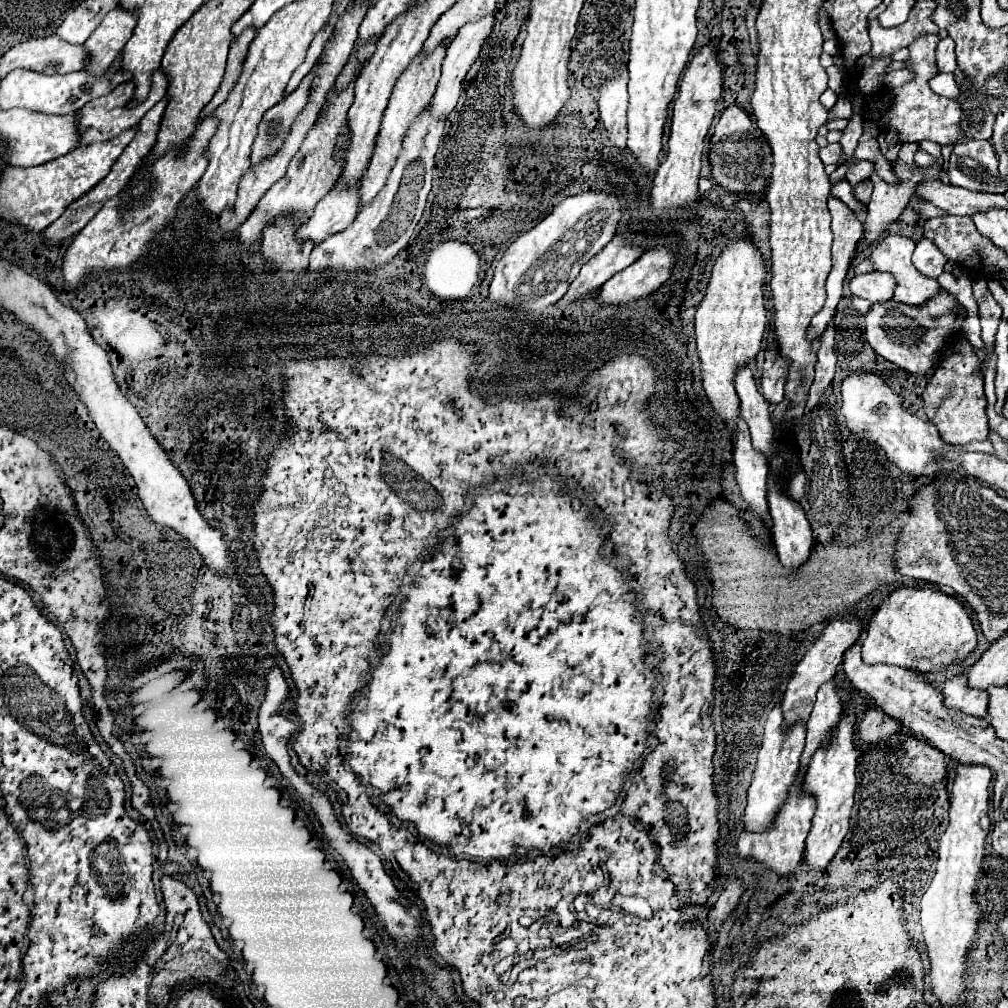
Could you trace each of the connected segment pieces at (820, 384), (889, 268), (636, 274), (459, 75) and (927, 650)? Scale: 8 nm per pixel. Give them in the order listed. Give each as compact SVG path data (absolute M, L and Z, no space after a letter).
M834 322L828 324L828 330L822 336L822 346L818 350L818 364L816 364L816 378L810 388L810 396L806 402L806 412L818 406L818 402L824 398L826 386L830 386L834 378L834 366L836 366L836 354L834 354Z
M888 234L872 246L868 260L874 264L874 270L894 274L894 300L906 304L922 304L926 298L934 296L940 290L940 284L922 276L912 266L910 252L914 252L914 242L910 238Z
M666 248L644 252L636 262L618 272L600 288L596 302L600 306L636 302L656 290L664 280L668 280L672 264L674 258Z
M488 14L486 18L482 18L480 22L474 22L474 24L466 24L462 26L462 30L456 34L456 38L450 42L450 46L446 46L446 58L444 58L444 64L442 64L442 76L438 80L438 86L436 86L436 92L434 92L434 98L430 102L430 114L438 120L446 120L448 114L454 110L456 102L458 102L458 96L462 92L462 80L470 68L470 64L476 60L484 40L488 38L490 30L492 30L492 22L494 22L494 14Z
M898 588L870 620L862 660L866 664L894 664L906 670L934 672L964 662L976 646L976 630L958 600L936 588Z

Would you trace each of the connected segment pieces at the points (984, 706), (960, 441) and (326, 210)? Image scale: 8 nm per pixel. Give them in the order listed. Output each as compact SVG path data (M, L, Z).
M960 674L952 680L946 680L942 692L944 692L944 698L946 698L946 706L958 708L960 712L976 716L976 718L988 716L988 692L970 690L966 686L964 674Z
M958 338L954 344L954 354L936 366L934 376L928 380L924 390L924 412L930 422L940 430L940 438L954 446L964 446L974 440L988 438L988 418L986 418L986 396L984 380L980 372L980 360L974 354L972 344L966 338Z
M336 186L336 190L330 190L322 202L318 202L314 216L298 228L296 242L308 242L312 240L314 246L324 242L328 236L334 236L342 230L346 230L356 214L358 214L358 186L346 190L344 186Z

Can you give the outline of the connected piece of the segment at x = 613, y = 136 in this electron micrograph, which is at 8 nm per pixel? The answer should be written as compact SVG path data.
M622 68L616 74L616 78L604 82L598 106L610 142L618 150L626 150L626 106L628 106L626 68Z

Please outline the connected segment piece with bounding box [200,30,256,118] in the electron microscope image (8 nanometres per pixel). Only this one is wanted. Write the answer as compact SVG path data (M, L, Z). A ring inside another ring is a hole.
M246 30L246 34L242 34L242 38L238 38L238 42L232 42L232 48L230 48L230 54L228 54L228 66L226 66L226 76L220 84L220 90L214 94L212 102L202 110L200 118L204 118L208 112L212 112L222 100L226 100L226 92L230 92L230 88L234 86L238 74L240 74L240 68L242 68L242 62L244 62L244 56L246 56L246 50L250 46L250 42L254 40L254 34L256 30Z

